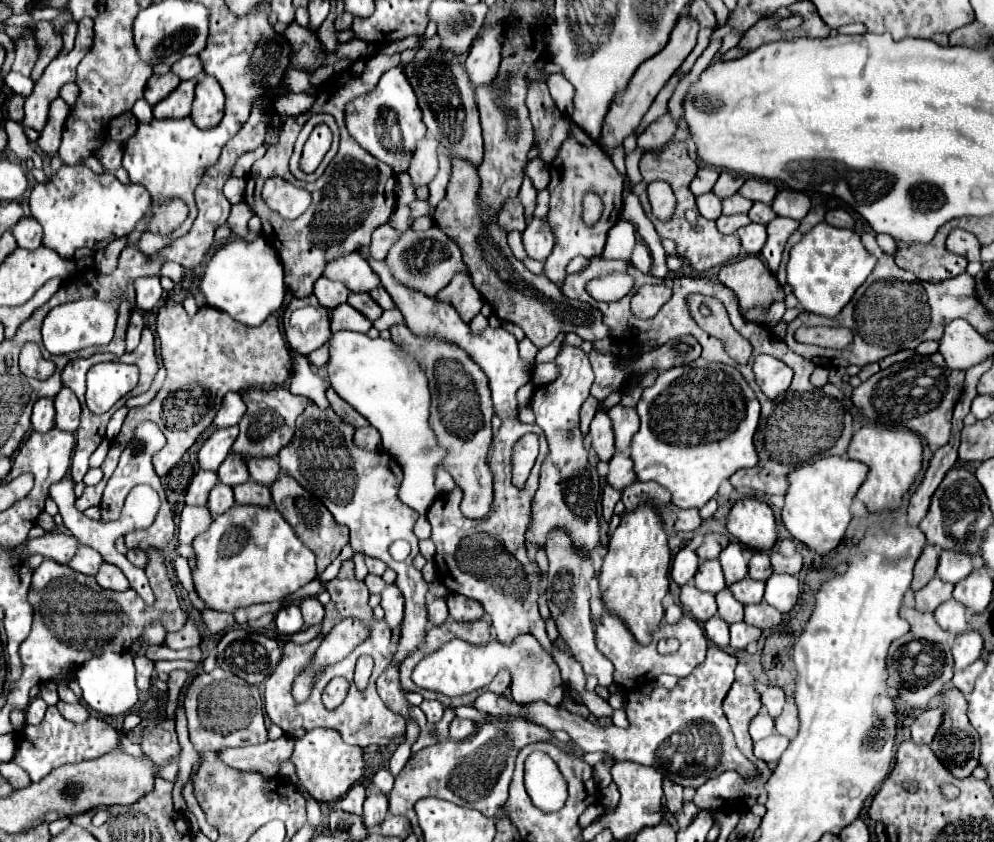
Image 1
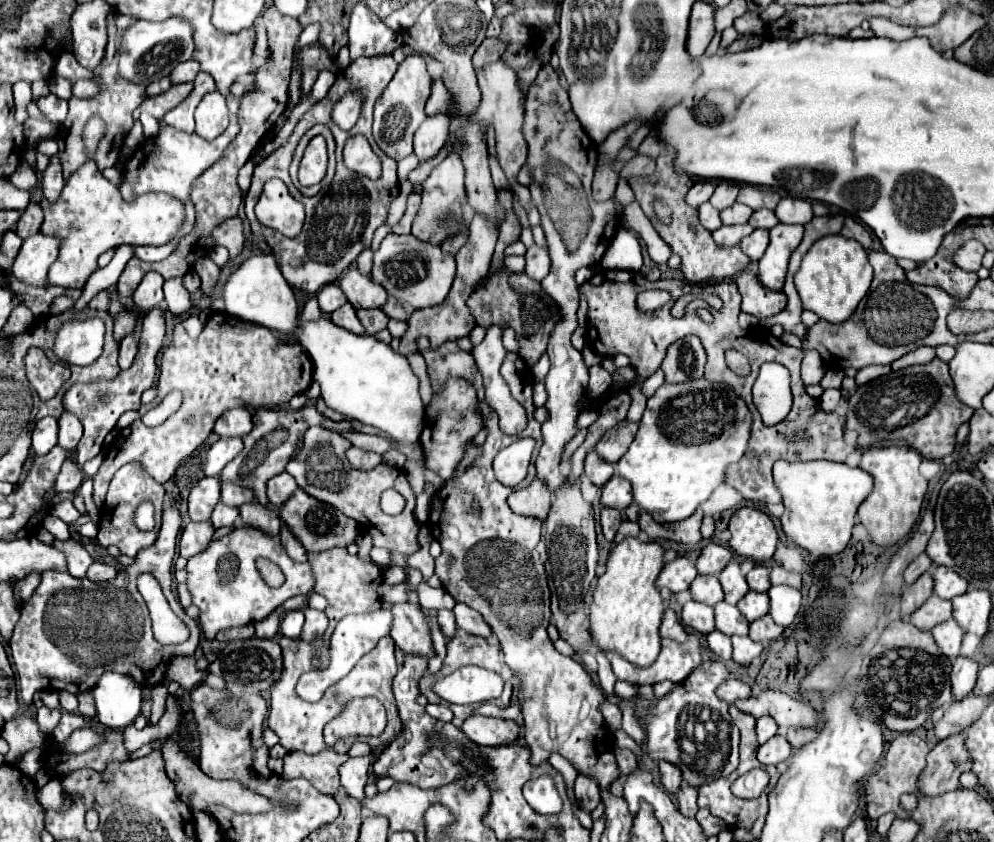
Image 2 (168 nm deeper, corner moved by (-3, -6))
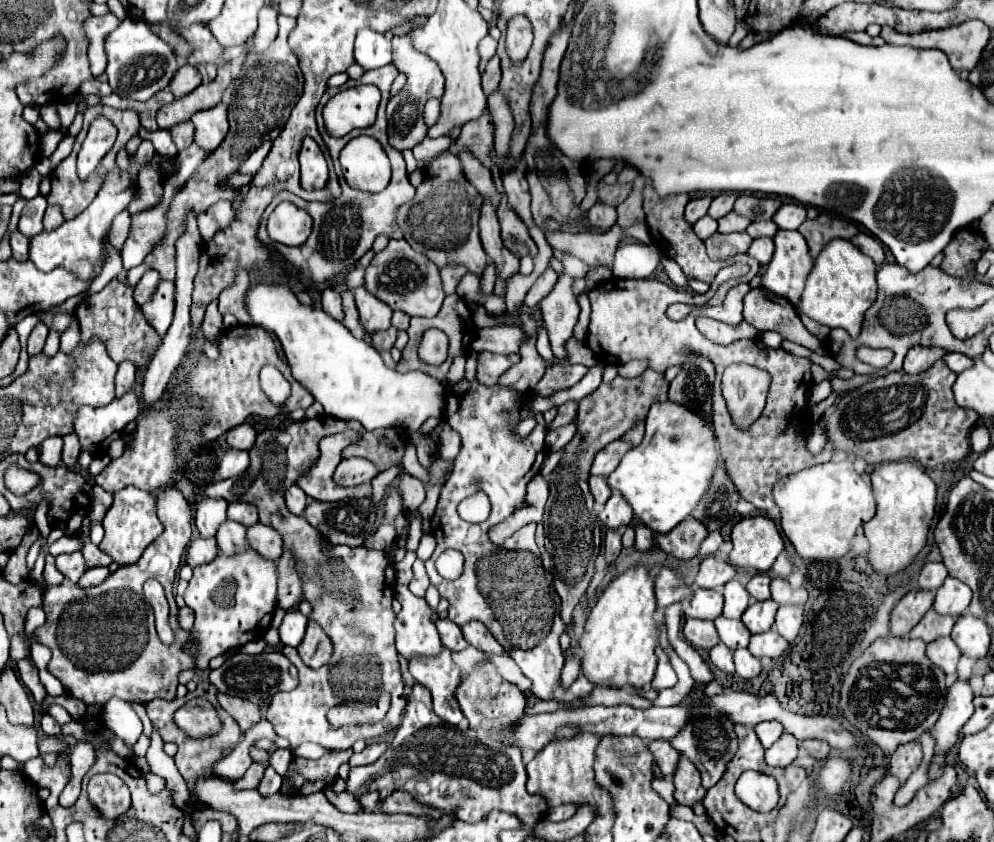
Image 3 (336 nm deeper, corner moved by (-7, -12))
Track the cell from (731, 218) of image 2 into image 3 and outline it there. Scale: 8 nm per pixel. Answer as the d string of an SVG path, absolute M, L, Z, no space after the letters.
M730 212L730 214L726 214L724 218L718 220L718 232L744 232L748 224L750 222L746 222L746 218Z

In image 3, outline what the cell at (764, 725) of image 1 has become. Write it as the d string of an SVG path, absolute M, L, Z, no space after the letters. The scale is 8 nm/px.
M776 720L760 722L760 724L754 726L754 730L756 730L756 734L758 734L758 738L760 738L760 742L762 742L764 748L770 748L774 744L774 740L778 740L782 736L782 732L784 732L782 724L776 722Z

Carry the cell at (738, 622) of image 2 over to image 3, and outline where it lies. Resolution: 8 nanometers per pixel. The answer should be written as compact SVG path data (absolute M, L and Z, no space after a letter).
M718 616L714 622L718 622L716 630L718 630L718 636L720 636L720 642L724 642L730 650L748 646L750 632L746 630L746 626L740 620Z

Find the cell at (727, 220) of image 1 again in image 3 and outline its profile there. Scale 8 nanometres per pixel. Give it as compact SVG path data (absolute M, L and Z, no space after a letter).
M716 232L710 238L706 238L704 244L706 244L708 256L712 260L726 260L730 256L746 252L752 244L752 238L746 232L738 232L738 234L720 234L720 232Z

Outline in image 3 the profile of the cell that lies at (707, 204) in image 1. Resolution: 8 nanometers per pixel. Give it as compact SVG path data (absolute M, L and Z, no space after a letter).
M704 216L704 218L700 218L692 228L694 228L694 232L696 232L696 236L698 236L700 240L706 240L710 234L714 234L714 232L716 232L718 224L716 224L716 220L714 220L714 218Z

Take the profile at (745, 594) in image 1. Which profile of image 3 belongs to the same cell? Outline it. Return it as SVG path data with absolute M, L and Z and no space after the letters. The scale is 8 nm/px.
M766 600L766 602L754 602L752 606L746 608L746 612L742 614L742 622L746 624L746 628L752 634L762 634L768 632L774 624L774 616L776 616L778 604L774 600Z

